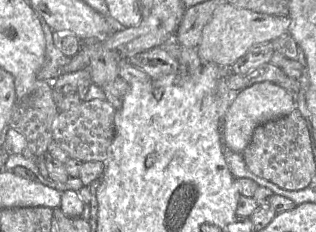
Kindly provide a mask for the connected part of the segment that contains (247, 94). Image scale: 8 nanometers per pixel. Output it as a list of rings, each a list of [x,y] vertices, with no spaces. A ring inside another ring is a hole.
[[[260,82],[239,90],[231,103],[223,124],[223,142],[232,151],[242,154],[251,141],[255,128],[265,122],[286,116],[296,109],[291,95],[273,82]]]

